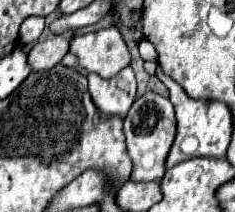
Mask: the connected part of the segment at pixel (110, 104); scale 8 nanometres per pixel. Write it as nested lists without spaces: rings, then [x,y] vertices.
[[[131,67],[119,71],[111,79],[101,79],[95,73],[89,73],[87,79],[89,79],[89,93],[93,97],[93,103],[101,113],[121,115],[121,117],[127,115],[129,107],[135,101],[135,75]]]

